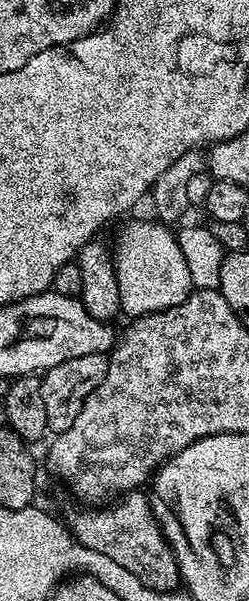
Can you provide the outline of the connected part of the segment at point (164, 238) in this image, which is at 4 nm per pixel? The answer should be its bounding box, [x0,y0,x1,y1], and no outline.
[113,220,195,320]

